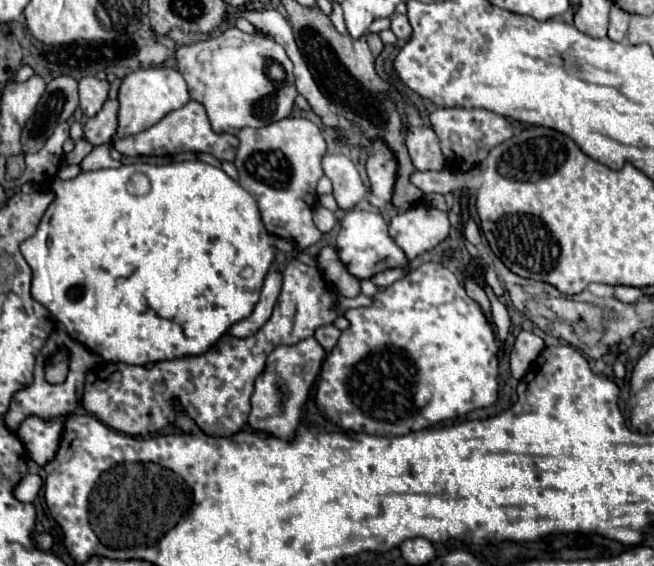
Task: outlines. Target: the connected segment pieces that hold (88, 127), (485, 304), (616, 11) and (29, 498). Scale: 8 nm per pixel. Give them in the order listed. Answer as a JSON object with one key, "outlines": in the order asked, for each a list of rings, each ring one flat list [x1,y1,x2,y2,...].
{"outlines":[[[107,100,99,114,87,120,85,124,85,138,93,144,109,144,117,132,117,118,119,118,119,100]],[[467,276,465,278,465,290,467,290,467,294,475,300,475,302,479,302,481,304,481,308,483,308,483,312,489,316,489,320,491,320,491,306,489,306,489,298,487,298,487,294,485,294,485,290,471,278,471,276]],[[617,6,611,8,609,14,609,38,615,42,623,42,629,26,629,14]],[[27,474,21,482,19,482,19,488,15,488,15,496,21,500,21,502,33,502,37,492,41,490,43,486,43,480,39,474]]]}

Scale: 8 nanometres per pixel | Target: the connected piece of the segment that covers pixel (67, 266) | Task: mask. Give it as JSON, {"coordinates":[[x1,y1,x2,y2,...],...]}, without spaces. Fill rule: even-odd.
{"coordinates":[[199,159,187,160,187,162,175,162,175,164,165,164,165,166,141,162,141,164,129,164,129,166,121,166,121,168,111,168,111,170,81,172,77,178,71,178,71,180,55,178,53,184,51,184,51,190,55,192,55,200,53,200,51,206,47,208,47,214,41,218,41,224,39,224,35,236,27,238,27,240,21,244,21,254,25,256,27,264,29,264,31,270,33,270,31,294,33,294,33,298,35,298,37,302,41,302,41,304,51,312,51,316,55,318,55,322,57,322,61,328,65,328,65,332,67,332,73,340,85,344,85,346,87,346,89,350,93,350,95,354,103,356,103,358,109,360,109,362,125,362,125,364,139,364,139,366,147,364,147,362,161,362,161,360,173,360,173,358,183,358,183,356,201,356,201,354,205,354,235,322,247,318,247,316,253,312,253,308,255,308,255,304,257,304,257,300,259,300,259,292,261,292,261,286,263,286,263,278,265,278,265,274,267,274,267,270,269,270,269,266,271,266,271,262,273,262,273,244,271,244,271,236,269,236,269,234,265,236,265,228,263,228,261,216,259,216,259,208,257,208,253,196,251,196,249,192,245,192,235,180,231,180,221,168,215,168,215,166,211,166,211,164,205,164,205,162,201,162],[133,172,143,172,143,174,147,174,147,176,135,176,133,181,132,179,129,180,129,176,131,176],[132,184,134,196,131,196,131,194,127,192,128,186,131,189]]}

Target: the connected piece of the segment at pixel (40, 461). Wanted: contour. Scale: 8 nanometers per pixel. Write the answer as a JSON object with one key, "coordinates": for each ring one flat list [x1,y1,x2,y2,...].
{"coordinates":[[27,416,19,426,19,438,25,444,27,454,37,466,45,466,55,458,59,440,65,428,65,418,57,416,43,420,39,416]]}

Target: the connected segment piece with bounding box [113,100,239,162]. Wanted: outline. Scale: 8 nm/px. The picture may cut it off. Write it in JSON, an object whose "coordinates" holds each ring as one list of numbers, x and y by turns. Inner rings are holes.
{"coordinates":[[189,100,189,104,185,104,179,110,169,112,161,122,157,122,149,130,115,140,113,148,117,152,121,152,123,156,167,156,167,154,179,154,179,152,207,152,219,160,233,162,235,152,237,152,237,144,239,144,239,140,235,138,235,134,213,132,213,128,209,126,203,104]]}

